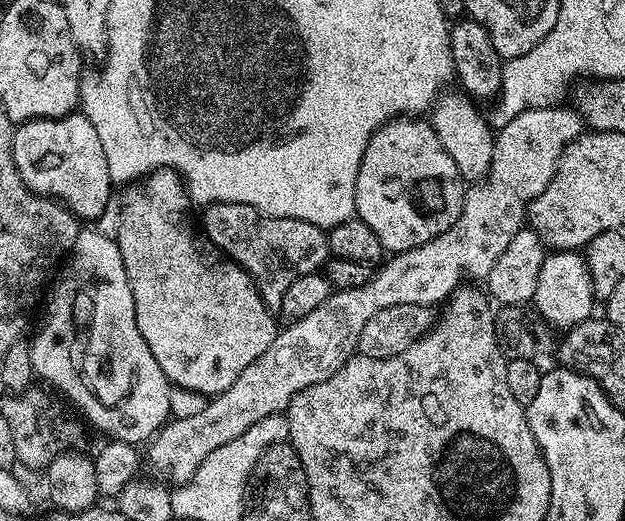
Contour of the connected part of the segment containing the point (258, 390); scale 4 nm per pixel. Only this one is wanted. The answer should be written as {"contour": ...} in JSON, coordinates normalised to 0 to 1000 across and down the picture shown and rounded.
{"contour":[[[877,203],[874,207],[842,207],[834,219],[827,219],[827,226],[821,226],[821,234],[803,240],[792,253],[792,278],[789,280],[789,303],[786,305],[786,317],[779,328],[779,336],[773,340],[770,349],[760,349],[752,355],[742,367],[741,372],[741,401],[738,411],[731,418],[731,426],[725,426],[725,434],[718,441],[712,441],[699,457],[693,457],[686,464],[680,464],[674,472],[667,472],[661,480],[648,480],[646,484],[630,486],[618,503],[608,505],[605,509],[603,520],[606,524],[589,528],[587,539],[581,547],[571,549],[568,555],[546,555],[531,559],[528,568],[518,572],[514,580],[514,587],[507,587],[501,595],[494,595],[494,603],[480,607],[477,614],[467,614],[458,626],[461,630],[448,628],[442,635],[437,656],[424,679],[418,679],[418,687],[411,687],[398,702],[392,702],[392,710],[386,710],[386,718],[379,718],[379,733],[373,733],[373,741],[366,741],[366,749],[360,749],[354,756],[336,762],[330,770],[331,775],[326,779],[320,791],[306,791],[301,798],[293,798],[288,806],[280,806],[282,802],[269,804],[267,812],[242,839],[238,850],[232,860],[232,891],[242,896],[242,906],[248,914],[256,914],[261,921],[269,921],[274,933],[285,933],[299,927],[306,919],[309,908],[315,902],[315,894],[322,891],[341,868],[354,856],[365,852],[366,848],[378,845],[386,837],[386,833],[403,821],[411,810],[418,810],[424,802],[432,798],[445,800],[448,795],[458,793],[459,781],[466,775],[466,766],[475,756],[482,756],[482,749],[488,749],[494,741],[501,741],[507,733],[520,733],[520,726],[526,726],[539,710],[546,710],[546,702],[552,702],[552,695],[560,691],[563,683],[570,681],[571,670],[574,666],[574,643],[578,633],[584,626],[584,618],[590,618],[590,610],[597,610],[597,603],[603,603],[610,595],[618,591],[627,591],[629,587],[642,587],[643,583],[675,583],[678,587],[702,587],[714,578],[715,570],[728,559],[730,553],[736,551],[742,541],[773,541],[778,539],[782,518],[789,518],[789,503],[795,503],[795,495],[802,495],[802,488],[808,488],[808,472],[814,472],[814,464],[824,451],[830,445],[832,438],[838,436],[840,417],[846,407],[846,393],[858,384],[859,378],[870,369],[878,357],[878,349],[888,338],[888,328],[894,317],[894,305],[901,301],[901,290],[907,286],[909,280],[918,269],[925,269],[928,261],[933,259],[936,251],[936,240],[930,225],[926,225],[925,213],[920,213],[915,205],[898,207],[901,203]]]}

